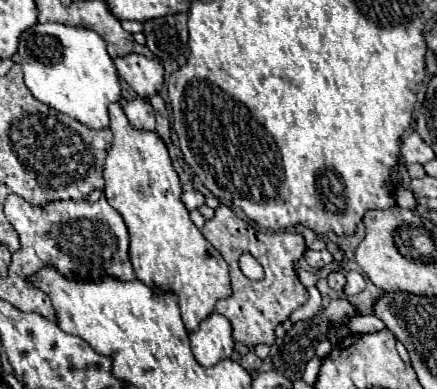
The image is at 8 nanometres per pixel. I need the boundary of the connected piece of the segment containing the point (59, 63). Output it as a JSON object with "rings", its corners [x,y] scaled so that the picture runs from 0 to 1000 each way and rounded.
{"rings":[[[142,57],[78,62],[69,77],[50,82],[41,144],[55,180],[55,211],[82,257],[215,334],[252,319],[247,267],[279,257],[270,185],[243,134],[238,103],[215,77]]]}

